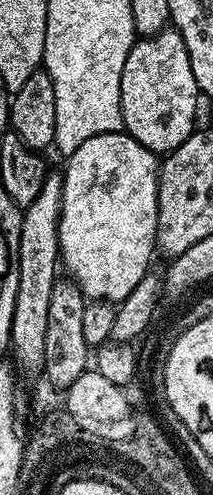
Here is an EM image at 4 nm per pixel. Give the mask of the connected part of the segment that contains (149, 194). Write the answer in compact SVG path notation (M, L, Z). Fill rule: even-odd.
M123 130L121 132L109 132L108 134L96 134L96 138L88 138L88 142L80 142L76 146L74 153L65 161L66 168L62 172L62 217L58 223L58 254L60 264L68 271L69 279L78 284L79 290L91 301L105 300L107 302L121 302L136 290L136 282L144 278L147 272L151 271L150 255L156 252L156 237L158 235L158 170L160 167L159 157L152 150L148 150L136 138L132 138L130 133Z

